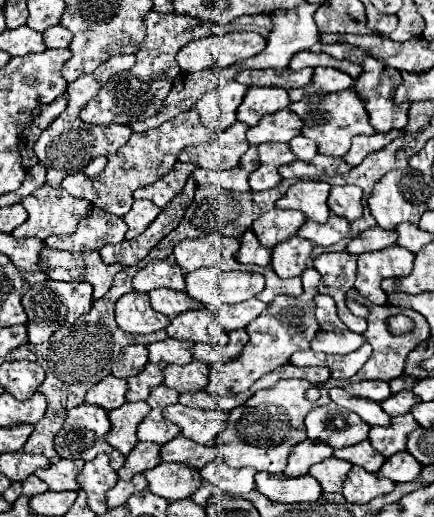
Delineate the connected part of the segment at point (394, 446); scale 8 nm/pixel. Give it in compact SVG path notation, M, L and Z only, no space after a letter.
M406 413L404 417L392 417L390 427L372 427L368 441L378 453L390 457L406 449L406 437L414 429L418 429L418 423L410 413Z

